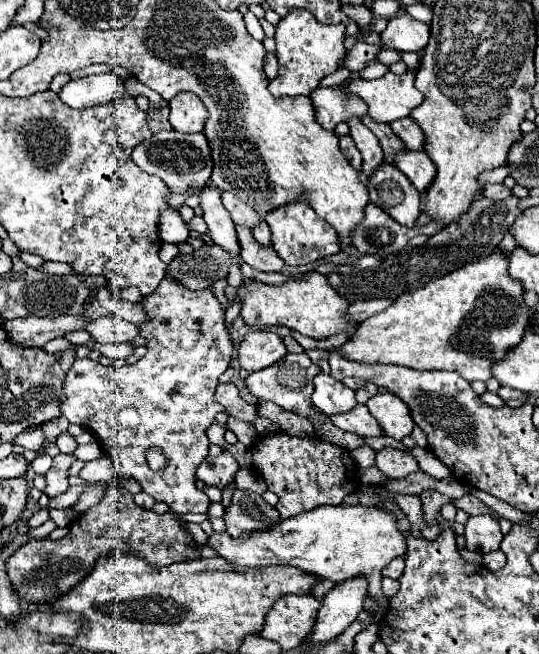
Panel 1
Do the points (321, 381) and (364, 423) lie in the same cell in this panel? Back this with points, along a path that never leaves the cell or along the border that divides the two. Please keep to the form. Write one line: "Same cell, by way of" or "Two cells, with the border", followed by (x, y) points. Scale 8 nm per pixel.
Two cells, with the border (330, 416), (335, 416), (337, 413), (346, 413), (347, 411), (354, 409), (358, 404)

